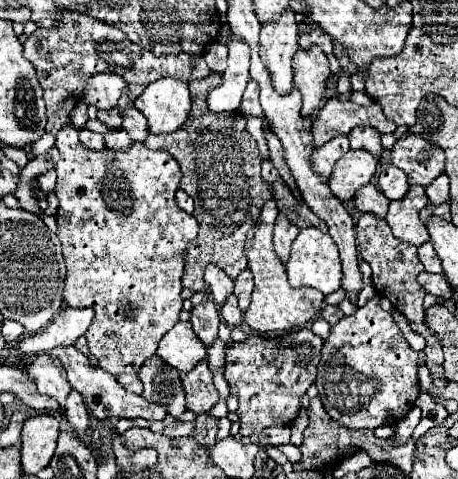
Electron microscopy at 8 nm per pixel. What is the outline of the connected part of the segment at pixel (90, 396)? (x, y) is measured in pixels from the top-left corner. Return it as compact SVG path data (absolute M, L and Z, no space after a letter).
M61 347L57 351L50 351L48 353L53 359L59 359L67 371L67 381L71 383L71 387L75 391L79 391L83 395L83 399L87 401L87 407L91 411L93 417L97 419L105 419L105 417L125 417L125 419L149 419L149 421L161 421L167 415L167 407L161 403L149 403L147 399L143 399L141 395L135 395L131 391L125 391L117 379L113 375L109 375L107 371L101 371L99 367L91 367L89 359L77 351L75 347Z

